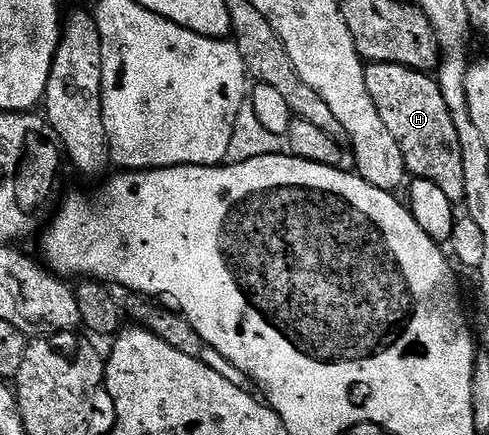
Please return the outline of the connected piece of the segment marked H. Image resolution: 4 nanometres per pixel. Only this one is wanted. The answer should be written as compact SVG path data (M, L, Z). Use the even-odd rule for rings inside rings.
M369 62L364 69L366 89L374 101L382 125L402 149L409 176L434 181L454 205L464 202L466 177L462 169L460 142L452 114L442 101L439 82L431 74L393 63Z

